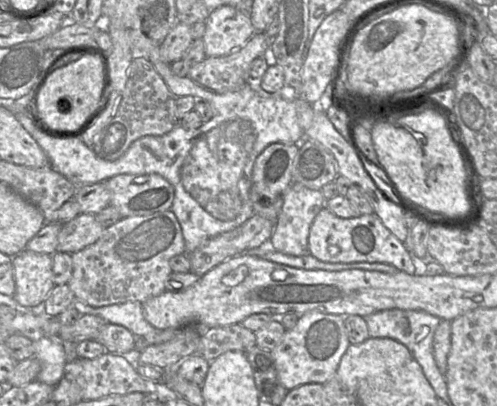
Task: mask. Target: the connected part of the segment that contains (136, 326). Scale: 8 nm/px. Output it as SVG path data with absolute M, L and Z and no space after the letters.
M80 300L73 302L73 307L81 315L96 315L108 323L121 325L127 328L134 336L141 336L148 345L154 344L154 335L158 329L153 327L143 315L142 303L130 301L121 304L113 304L103 307L91 307Z

